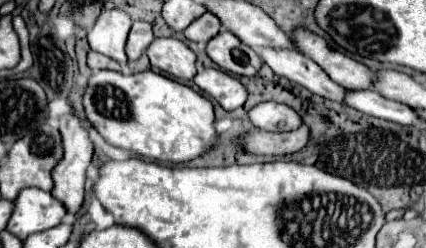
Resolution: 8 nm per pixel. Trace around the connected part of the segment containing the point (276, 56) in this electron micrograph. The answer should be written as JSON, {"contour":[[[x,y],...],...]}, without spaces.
{"contour":[[[266,47],[260,51],[260,57],[276,75],[294,81],[320,97],[342,103],[342,87],[334,83],[312,59],[304,57],[300,51]]]}

